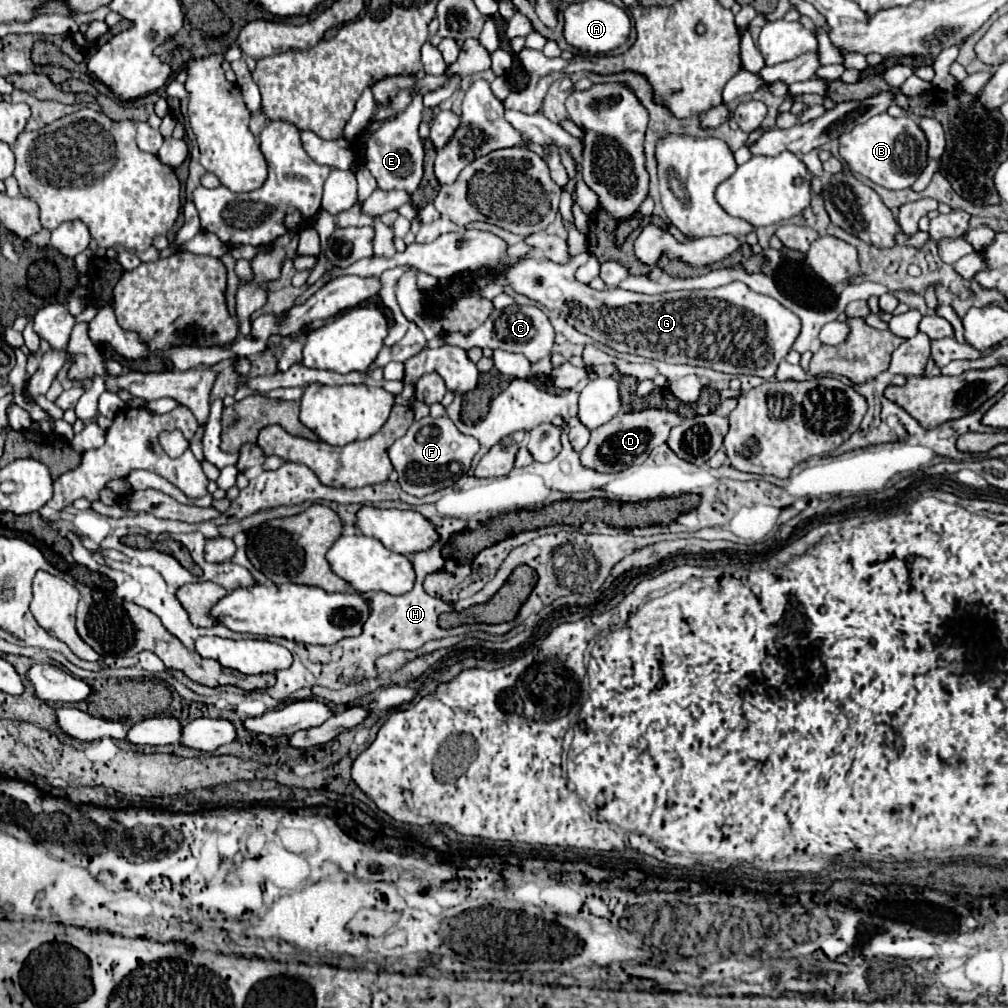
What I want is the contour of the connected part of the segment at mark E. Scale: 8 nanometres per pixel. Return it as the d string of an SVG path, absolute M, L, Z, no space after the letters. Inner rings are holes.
M414 92L412 102L406 106L406 110L398 114L394 120L388 120L386 124L382 124L382 128L374 134L374 140L370 140L364 166L372 172L380 190L386 190L386 192L404 190L412 194L420 186L424 148L418 136L418 124L422 120L422 110L424 110L422 94Z

